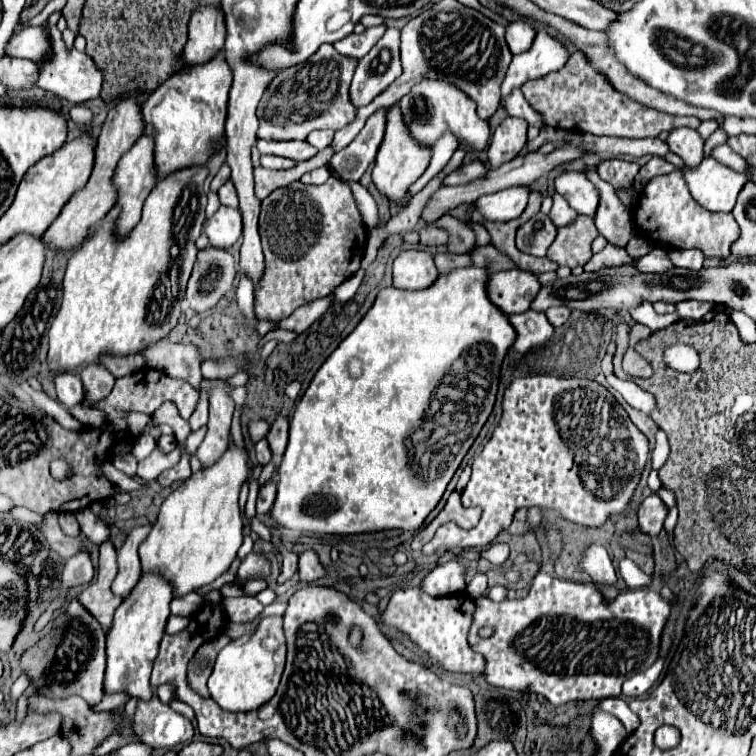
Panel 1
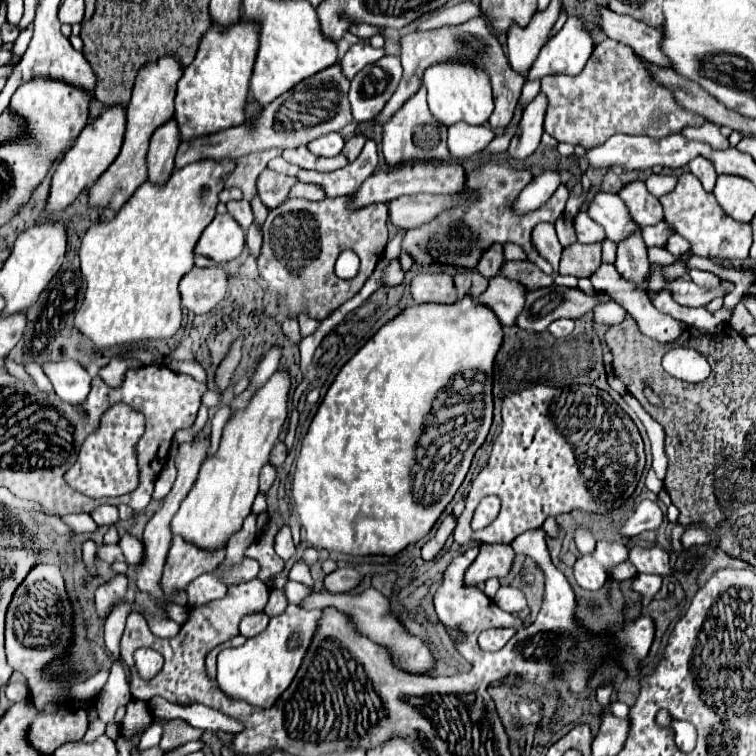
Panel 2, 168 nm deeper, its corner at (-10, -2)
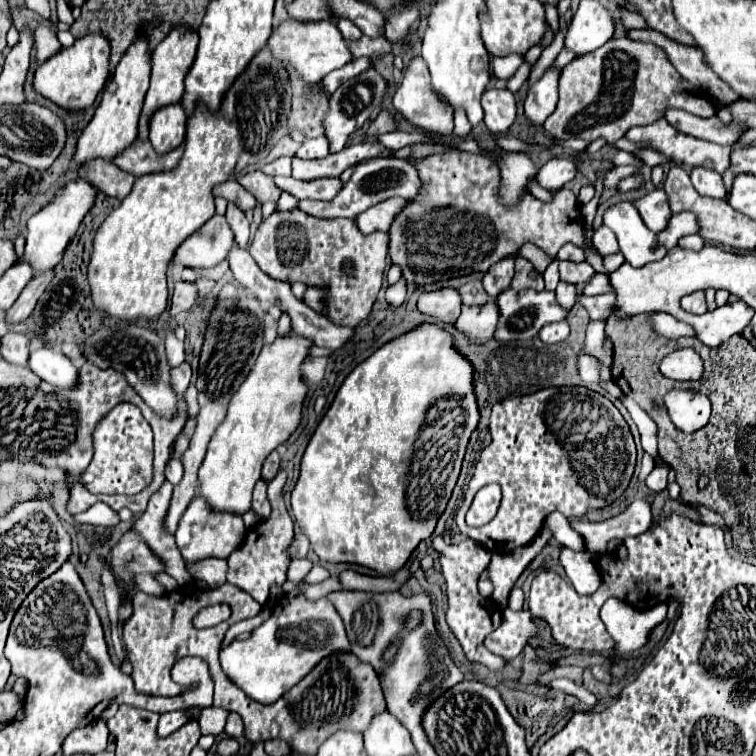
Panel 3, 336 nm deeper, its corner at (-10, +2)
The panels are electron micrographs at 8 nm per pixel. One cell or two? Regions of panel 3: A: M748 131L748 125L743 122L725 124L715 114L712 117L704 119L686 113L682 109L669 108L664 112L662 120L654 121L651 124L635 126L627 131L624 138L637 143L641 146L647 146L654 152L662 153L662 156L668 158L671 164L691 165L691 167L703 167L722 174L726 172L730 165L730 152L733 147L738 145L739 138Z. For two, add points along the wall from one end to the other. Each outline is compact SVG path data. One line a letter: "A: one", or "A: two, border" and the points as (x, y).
A: two, border (663, 118), (681, 132), (713, 143), (730, 145), (732, 147)

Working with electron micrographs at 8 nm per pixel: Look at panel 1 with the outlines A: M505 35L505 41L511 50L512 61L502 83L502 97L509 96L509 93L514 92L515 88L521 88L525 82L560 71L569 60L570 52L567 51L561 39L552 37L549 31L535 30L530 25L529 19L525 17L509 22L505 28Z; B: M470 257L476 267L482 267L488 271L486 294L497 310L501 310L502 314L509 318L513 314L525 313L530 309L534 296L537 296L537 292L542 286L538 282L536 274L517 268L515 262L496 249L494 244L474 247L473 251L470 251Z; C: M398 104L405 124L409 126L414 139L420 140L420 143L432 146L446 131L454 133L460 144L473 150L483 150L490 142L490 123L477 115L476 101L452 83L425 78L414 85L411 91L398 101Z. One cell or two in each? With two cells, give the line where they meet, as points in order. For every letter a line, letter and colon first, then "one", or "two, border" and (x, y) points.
A: two, border (537, 31), (533, 36), (531, 46), (512, 56)
B: two, border (516, 268), (499, 270), (488, 274)
C: one

